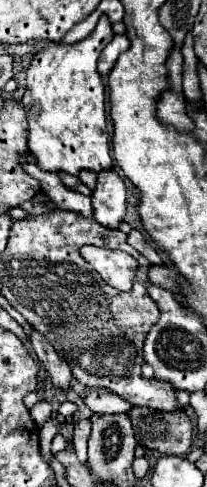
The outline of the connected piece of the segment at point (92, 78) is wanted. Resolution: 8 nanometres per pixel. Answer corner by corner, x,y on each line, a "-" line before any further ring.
101,18
99,24
97,24
97,28
95,28
95,30
91,32
91,36
87,36
85,40
81,40
81,42
77,42
77,44
73,44
73,46
69,46
69,44
59,44
59,42
57,42
57,44
49,44
43,52
35,54
35,58
33,58
29,70
27,70
27,92
25,92
23,100
21,100
21,104
23,104
23,110
25,110
25,114
27,114
27,122
29,122
29,152
33,154
33,158
35,158
35,162
37,162
37,166
39,166
41,170
47,170
47,172
67,172
67,174
75,174
75,176
77,176
79,170
101,172
101,170
113,168
113,158
111,158
111,154
109,154
107,114
105,114
105,86
103,86
103,80
101,80
99,72
97,72
97,58
99,58
101,50
111,42
113,36
115,36
115,34
113,34
113,30
111,30
111,22
105,20
105,18

